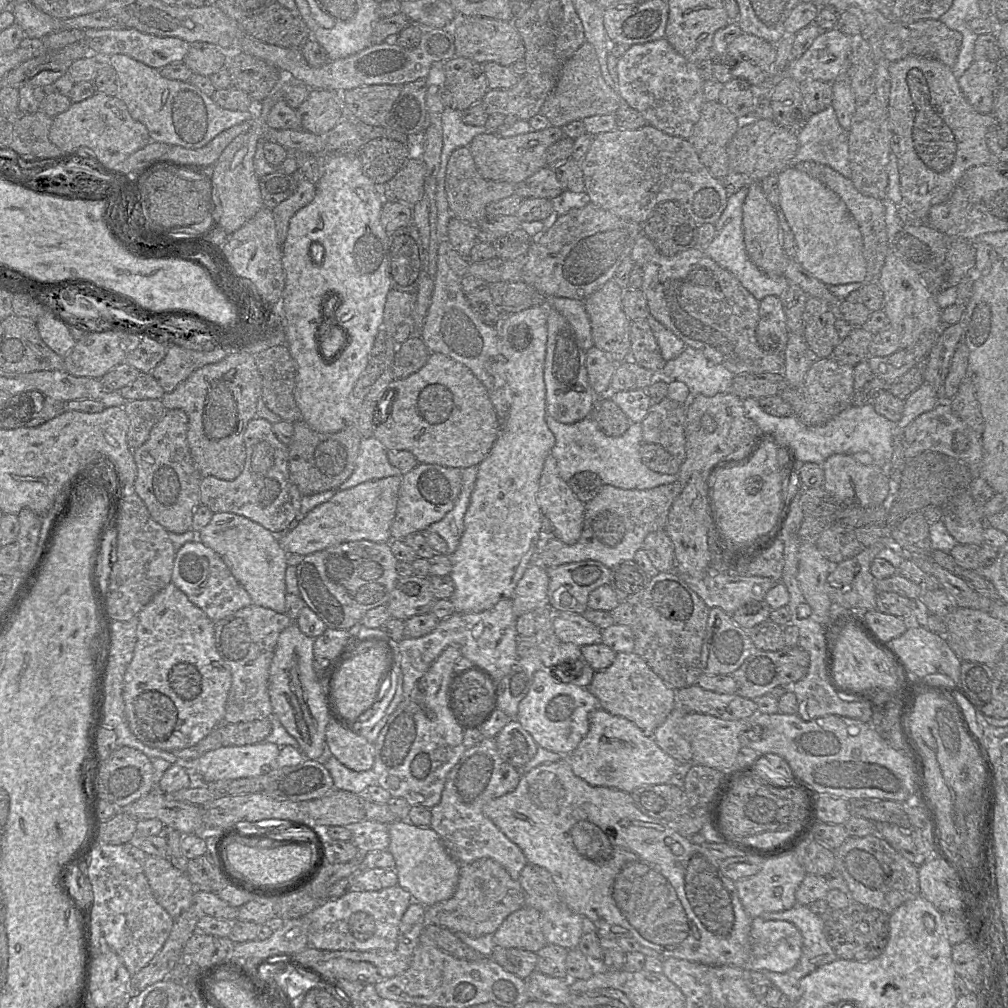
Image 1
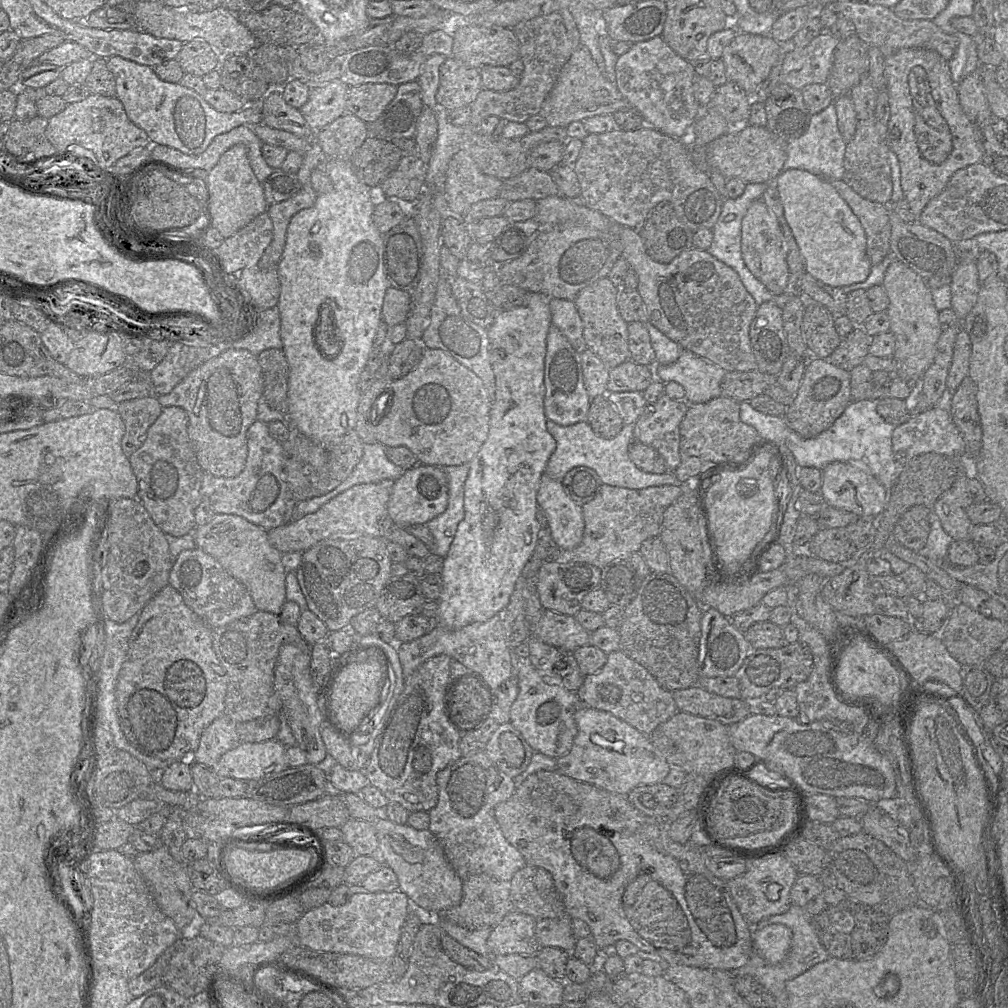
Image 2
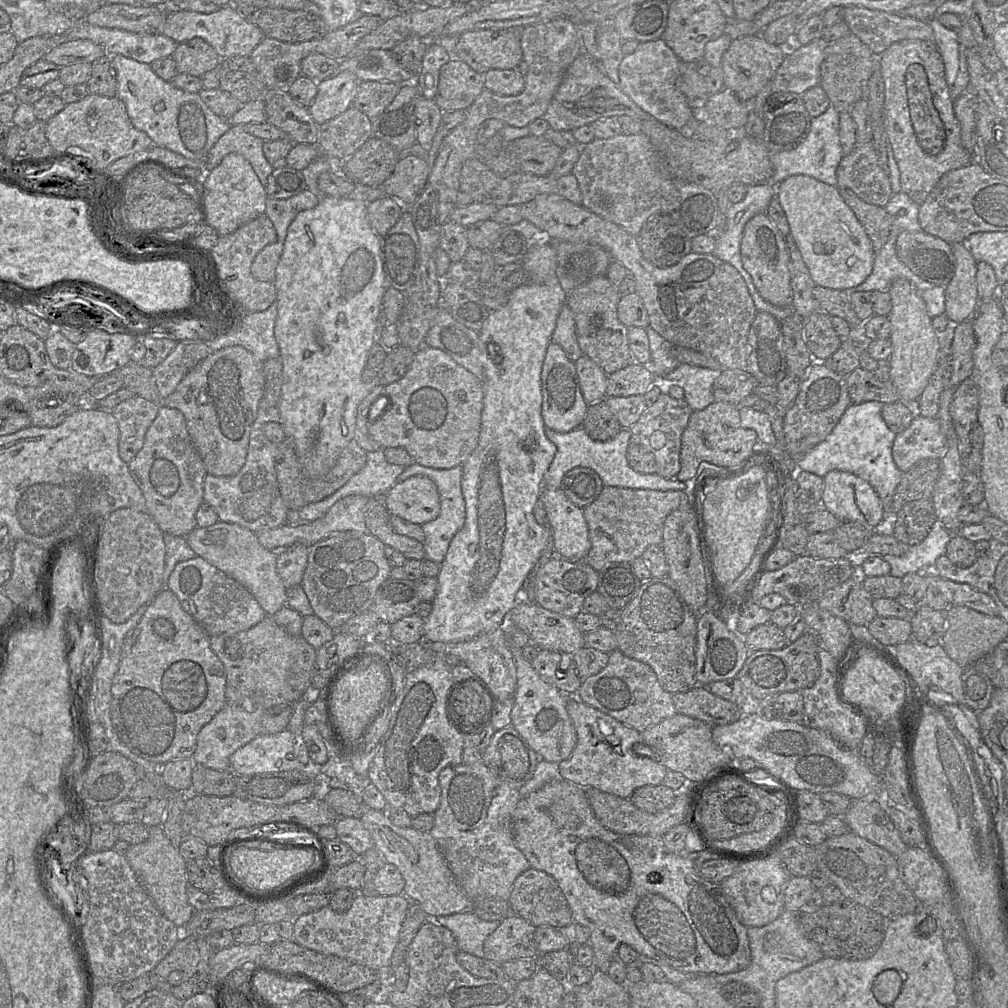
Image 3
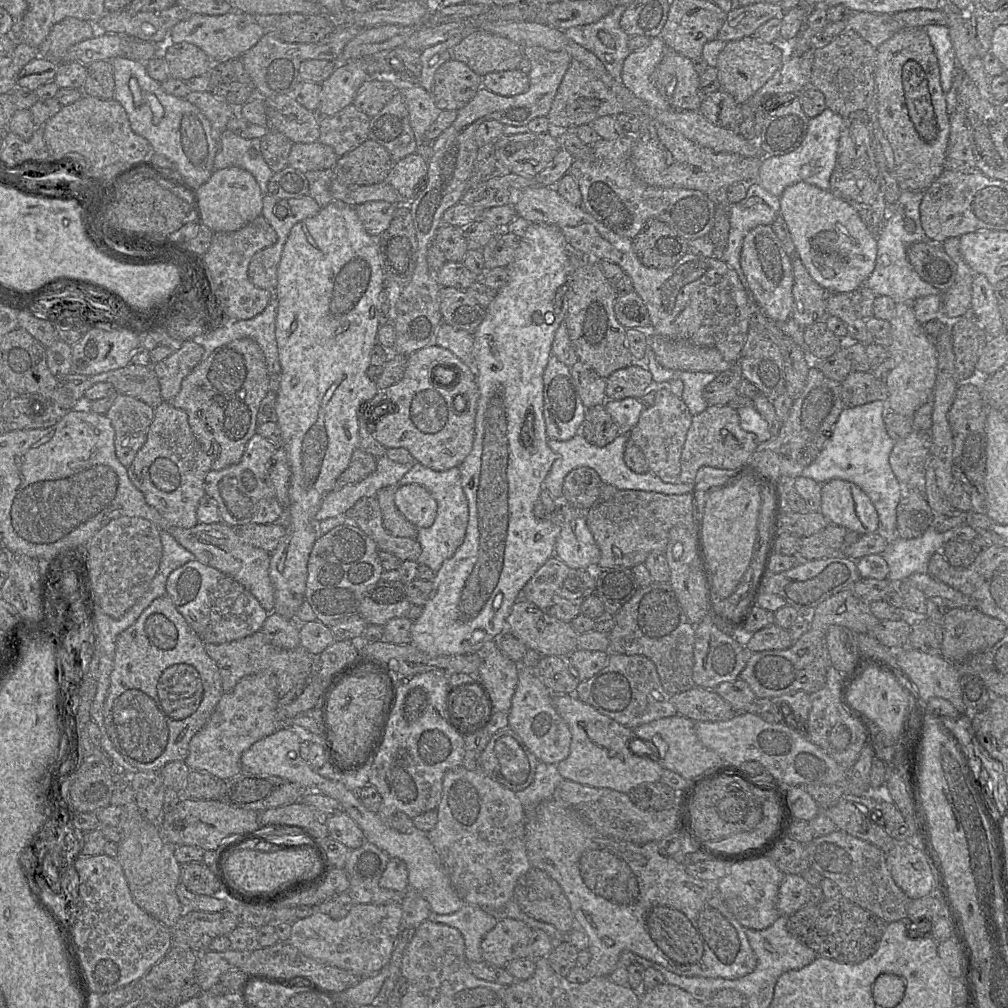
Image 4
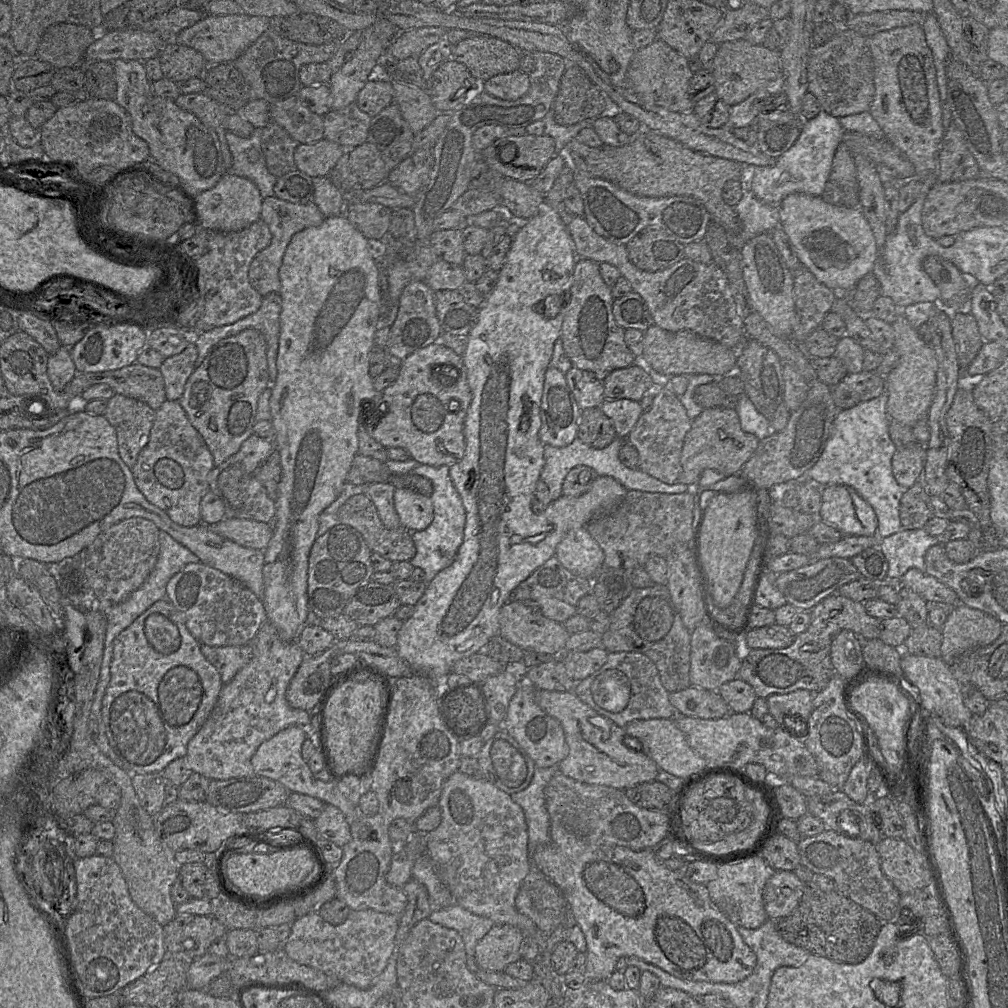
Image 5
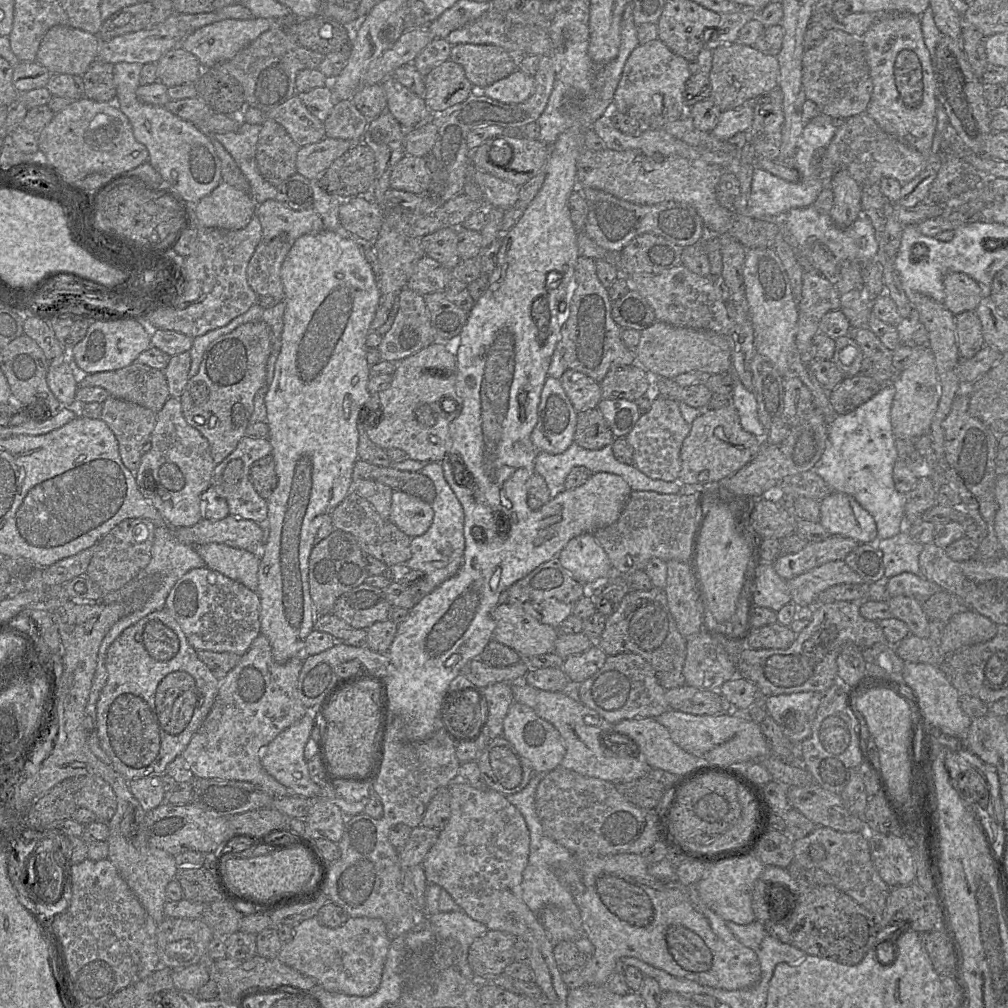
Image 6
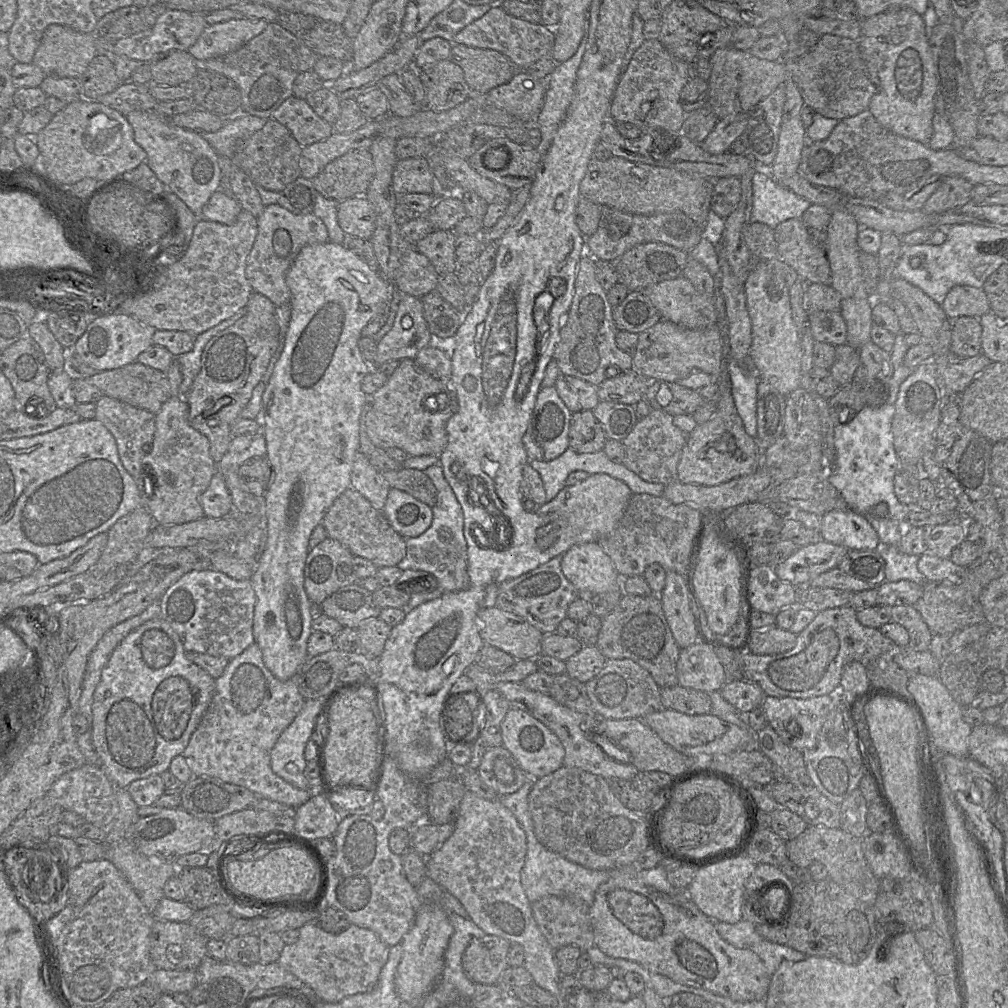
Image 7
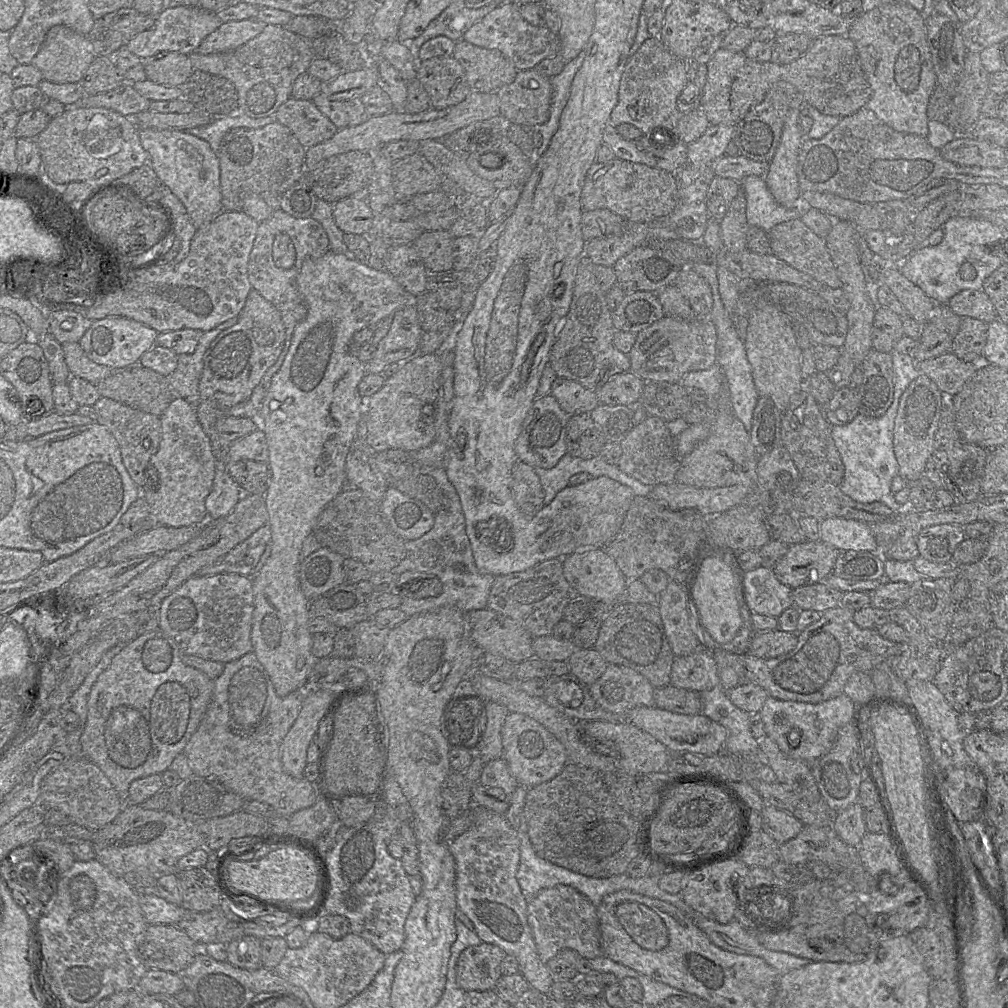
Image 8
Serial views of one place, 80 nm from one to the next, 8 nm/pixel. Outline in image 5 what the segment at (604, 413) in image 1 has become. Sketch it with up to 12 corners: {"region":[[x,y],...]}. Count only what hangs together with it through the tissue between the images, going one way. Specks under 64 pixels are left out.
{"region":[[600,407],[581,411],[577,437],[595,449],[617,437]]}

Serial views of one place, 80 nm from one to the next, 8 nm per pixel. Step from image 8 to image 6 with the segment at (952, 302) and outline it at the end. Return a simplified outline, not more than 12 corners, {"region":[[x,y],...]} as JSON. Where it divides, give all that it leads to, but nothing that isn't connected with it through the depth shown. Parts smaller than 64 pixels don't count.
{"region":[[962,272],[943,279],[943,305],[974,311],[987,291]]}

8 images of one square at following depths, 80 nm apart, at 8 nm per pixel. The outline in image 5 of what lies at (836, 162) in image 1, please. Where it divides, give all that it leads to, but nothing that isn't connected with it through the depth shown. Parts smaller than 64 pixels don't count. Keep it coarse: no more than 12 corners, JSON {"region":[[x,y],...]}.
{"region":[[821,111],[805,120],[751,191],[779,207],[793,193],[821,196],[846,131]]}

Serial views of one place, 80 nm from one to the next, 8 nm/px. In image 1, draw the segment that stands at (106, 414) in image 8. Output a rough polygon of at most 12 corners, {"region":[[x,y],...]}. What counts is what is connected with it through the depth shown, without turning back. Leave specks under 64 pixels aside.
{"region":[[160,399],[127,401],[127,443],[148,439],[166,409]]}

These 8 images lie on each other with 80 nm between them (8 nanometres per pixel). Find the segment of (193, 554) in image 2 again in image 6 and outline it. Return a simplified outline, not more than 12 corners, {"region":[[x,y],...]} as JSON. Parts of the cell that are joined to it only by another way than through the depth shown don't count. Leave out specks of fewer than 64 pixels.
{"region":[[208,567],[165,608],[196,650],[243,655],[260,634],[257,592]]}

